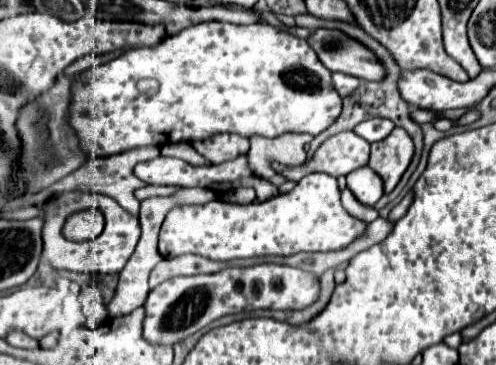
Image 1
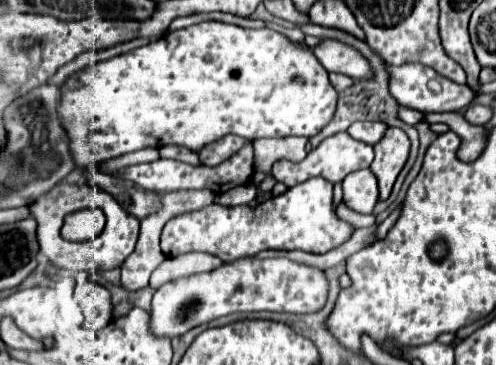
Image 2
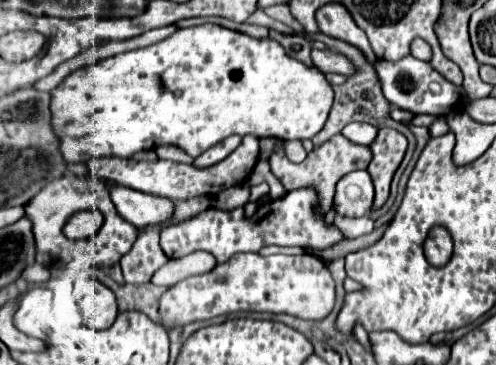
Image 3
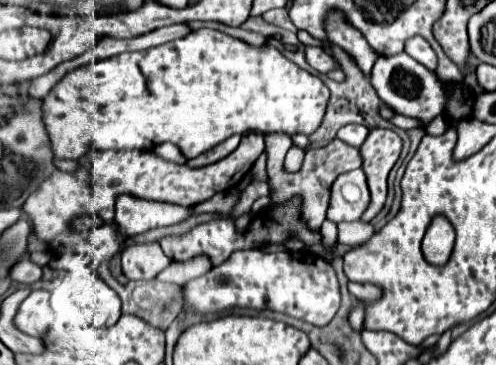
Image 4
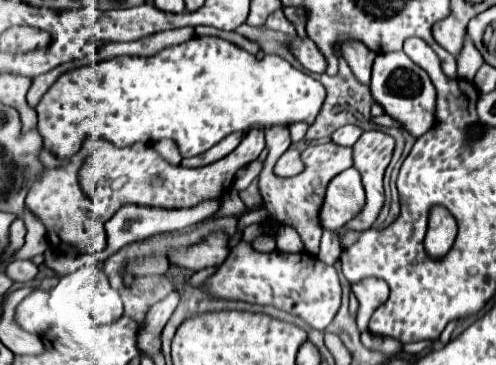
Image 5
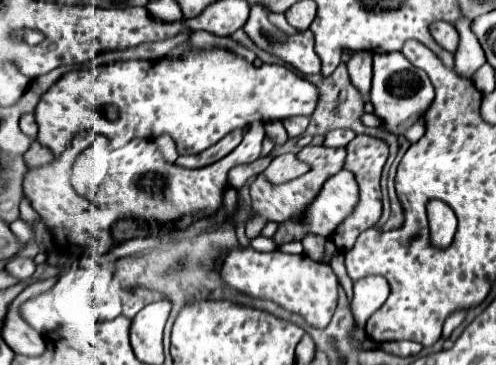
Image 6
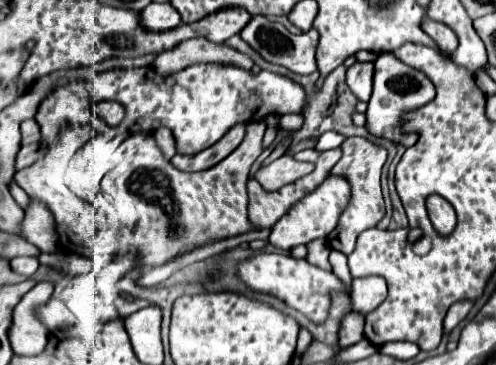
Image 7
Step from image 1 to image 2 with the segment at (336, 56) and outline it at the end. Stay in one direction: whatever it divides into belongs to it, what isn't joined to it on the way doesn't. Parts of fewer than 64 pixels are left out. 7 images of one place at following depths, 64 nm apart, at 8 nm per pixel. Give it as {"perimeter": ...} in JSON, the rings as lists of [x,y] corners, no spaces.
{"perimeter":[[[324,38],[318,46],[314,46],[316,58],[328,72],[340,72],[354,80],[372,78],[372,66],[368,58],[364,58],[354,46]]]}

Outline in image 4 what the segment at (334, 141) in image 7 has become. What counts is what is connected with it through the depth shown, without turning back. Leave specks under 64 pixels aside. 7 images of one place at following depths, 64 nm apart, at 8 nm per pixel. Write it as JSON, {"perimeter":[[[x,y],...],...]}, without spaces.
{"perimeter":[[[348,124],[348,126],[344,126],[336,136],[338,136],[340,140],[344,140],[346,144],[350,144],[350,146],[360,146],[360,144],[368,138],[368,134],[370,134],[370,130],[368,130],[366,126]]]}

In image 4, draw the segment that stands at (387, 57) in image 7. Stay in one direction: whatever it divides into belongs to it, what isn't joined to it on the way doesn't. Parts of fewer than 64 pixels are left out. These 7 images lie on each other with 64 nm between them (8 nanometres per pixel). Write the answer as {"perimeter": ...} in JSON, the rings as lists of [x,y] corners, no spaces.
{"perimeter":[[[404,52],[400,56],[388,56],[388,58],[380,56],[372,68],[372,84],[384,104],[388,104],[398,114],[420,118],[424,126],[438,114],[444,114],[444,106],[450,98],[444,82],[432,70],[428,70],[424,64],[416,62]]]}

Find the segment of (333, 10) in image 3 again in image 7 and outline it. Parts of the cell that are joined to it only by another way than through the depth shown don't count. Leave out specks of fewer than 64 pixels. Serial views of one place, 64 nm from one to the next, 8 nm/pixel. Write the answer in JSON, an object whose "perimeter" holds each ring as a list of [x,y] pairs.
{"perimeter":[[[354,62],[348,68],[346,84],[350,86],[350,90],[356,96],[360,96],[362,102],[370,100],[370,94],[372,94],[372,72],[374,72],[374,64],[372,62]]]}

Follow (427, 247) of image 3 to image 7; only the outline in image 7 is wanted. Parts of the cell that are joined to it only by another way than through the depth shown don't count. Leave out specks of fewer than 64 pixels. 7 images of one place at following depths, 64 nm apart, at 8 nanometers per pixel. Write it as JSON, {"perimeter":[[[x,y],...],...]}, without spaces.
{"perimeter":[[[434,194],[426,200],[426,208],[434,230],[438,230],[440,236],[450,236],[452,230],[456,228],[456,214],[452,204],[448,204],[448,200]]]}

